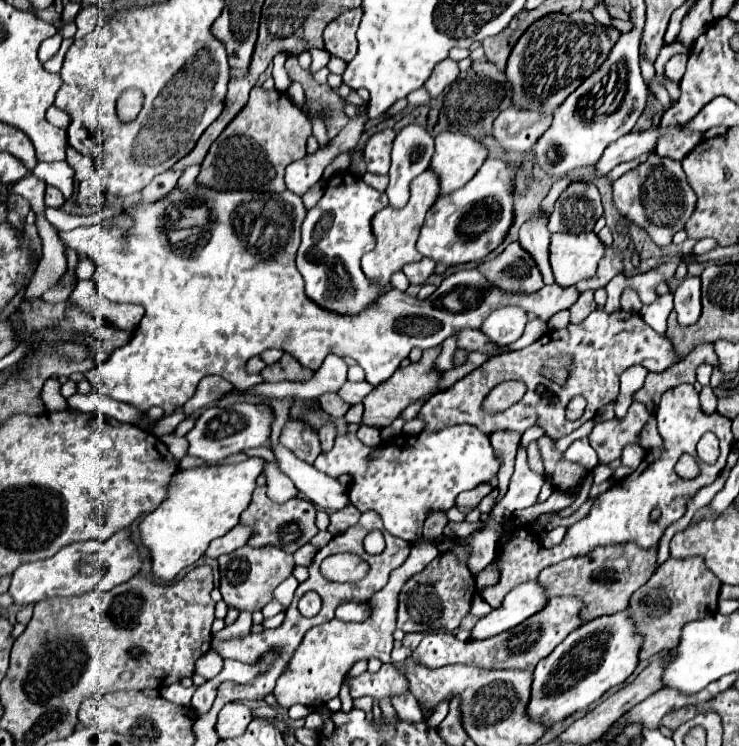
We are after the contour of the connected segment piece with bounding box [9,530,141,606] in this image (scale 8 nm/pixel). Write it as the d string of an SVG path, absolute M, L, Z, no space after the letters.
M121 530L103 544L97 540L75 542L69 546L63 546L55 556L47 560L21 564L21 568L17 568L17 572L13 572L11 576L9 594L17 606L27 606L27 604L35 604L39 600L53 598L53 596L85 594L89 590L95 590L97 586L101 592L107 592L109 588L133 578L139 566L141 562L139 562L137 548L129 540L127 532Z

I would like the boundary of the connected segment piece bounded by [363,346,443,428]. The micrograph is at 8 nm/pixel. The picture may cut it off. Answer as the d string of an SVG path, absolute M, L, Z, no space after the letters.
M435 346L435 348L429 348L423 352L421 360L415 362L415 364L409 364L407 368L397 368L397 372L385 380L383 384L379 384L365 400L363 400L363 406L365 406L365 412L363 412L363 424L367 426L377 426L377 428L383 428L383 426L389 426L409 404L425 398L425 396L431 396L435 392L439 392L439 382L443 378L443 372L437 370L435 366L435 360L437 356L441 354L441 346Z

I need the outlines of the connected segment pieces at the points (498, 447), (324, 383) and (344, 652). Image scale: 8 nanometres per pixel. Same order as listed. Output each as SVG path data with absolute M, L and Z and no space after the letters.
M493 432L491 434L491 446L495 450L495 456L501 460L501 468L497 472L499 493L495 504L501 500L501 496L505 496L505 492L509 488L519 440L521 440L521 436L515 432Z
M329 354L319 370L315 370L313 377L304 382L280 382L255 384L243 394L255 394L265 398L293 398L313 399L319 398L325 392L339 392L339 388L347 382L347 364L341 356Z
M419 538L413 544L413 552L409 554L409 558L391 572L387 586L371 596L369 616L365 622L341 622L341 620L333 618L331 622L311 628L305 634L301 646L297 648L297 654L293 654L293 660L289 664L287 672L277 680L277 688L273 690L277 702L283 708L289 708L293 704L317 708L339 694L339 688L341 688L349 668L355 662L369 660L369 658L379 658L381 662L391 662L389 652L391 652L391 645L394 645L393 632L395 632L395 624L397 624L397 600L399 600L401 588L413 574L421 572L433 558L437 558L437 554L439 554L439 550L437 550L435 542Z

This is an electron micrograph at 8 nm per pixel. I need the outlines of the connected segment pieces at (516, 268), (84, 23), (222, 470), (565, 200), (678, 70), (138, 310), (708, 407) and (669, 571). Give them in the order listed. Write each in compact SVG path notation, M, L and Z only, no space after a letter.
M511 242L497 258L481 262L477 270L489 280L491 286L503 292L531 294L545 286L537 262L527 250L521 248L519 242Z
M89 4L87 8L81 8L81 12L77 14L75 18L75 24L77 24L77 32L73 36L73 40L77 38L83 38L87 36L97 24L99 24L99 6L97 4Z
M247 458L241 464L217 464L217 466L199 466L193 470L177 470L167 486L167 498L149 512L139 524L141 544L151 554L151 570L157 578L171 582L183 568L195 564L211 540L227 534L239 522L239 514L249 506L255 480L263 470L263 458Z
M573 182L569 184L561 196L555 202L553 214L549 216L549 232L567 232L567 234L581 234L587 230L593 230L595 222L603 216L603 206L601 206L601 196L595 184L587 182Z
M675 54L665 66L665 74L671 80L679 82L683 78L683 74L685 74L685 66L687 66L687 54Z
M113 304L113 326L117 326L119 330L133 332L141 322L143 312L145 310L135 304Z
M703 386L699 396L701 396L701 410L705 414L713 414L717 410L717 396L713 394L713 388L711 386Z
M669 558L665 564L661 564L655 574L629 598L629 614L635 620L637 636L641 638L641 650L639 660L647 660L649 656L669 650L677 646L681 626L707 618L717 610L717 596L721 582L715 580L701 558L689 558L689 560L673 560Z

